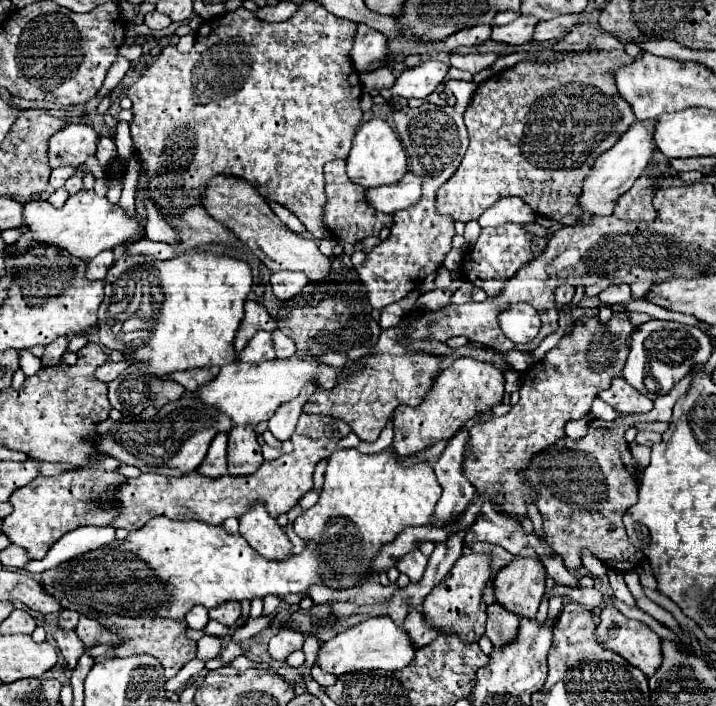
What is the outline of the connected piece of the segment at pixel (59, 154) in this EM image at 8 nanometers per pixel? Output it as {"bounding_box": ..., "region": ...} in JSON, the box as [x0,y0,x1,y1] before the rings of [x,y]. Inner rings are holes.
{"bounding_box":[47,124,99,166],"region":[[[69,124],[63,126],[59,132],[55,132],[49,138],[47,154],[49,154],[49,166],[79,166],[83,164],[91,154],[95,154],[99,134],[91,126],[81,124]]]}

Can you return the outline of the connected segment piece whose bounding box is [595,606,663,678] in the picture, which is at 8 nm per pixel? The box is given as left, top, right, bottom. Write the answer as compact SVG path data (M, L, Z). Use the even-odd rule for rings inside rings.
M605 606L603 612L601 612L601 622L595 630L595 636L597 636L597 642L607 648L607 650L613 650L617 654L621 654L631 666L637 666L647 678L655 674L655 670L661 666L663 662L663 656L661 656L661 640L659 636L645 624L637 622L637 620L629 620L625 618L617 608L613 606Z

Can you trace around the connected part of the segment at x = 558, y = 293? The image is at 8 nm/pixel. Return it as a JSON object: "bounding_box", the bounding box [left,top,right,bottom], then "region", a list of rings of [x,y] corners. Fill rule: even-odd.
{"bounding_box":[555,286,575,306],"region":[[[559,286],[557,290],[555,290],[555,302],[559,304],[559,306],[565,306],[565,304],[569,304],[571,302],[571,298],[573,298],[573,294],[575,294],[575,288],[573,286]]]}

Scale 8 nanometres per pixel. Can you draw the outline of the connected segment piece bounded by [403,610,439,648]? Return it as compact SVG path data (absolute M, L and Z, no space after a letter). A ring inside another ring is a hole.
M411 610L411 612L409 612L409 616L407 616L405 624L403 624L403 630L407 632L407 636L409 636L409 640L411 640L411 644L413 644L415 648L427 646L427 644L439 634L437 630L433 630L433 628L427 624L427 620L421 616L419 610Z

